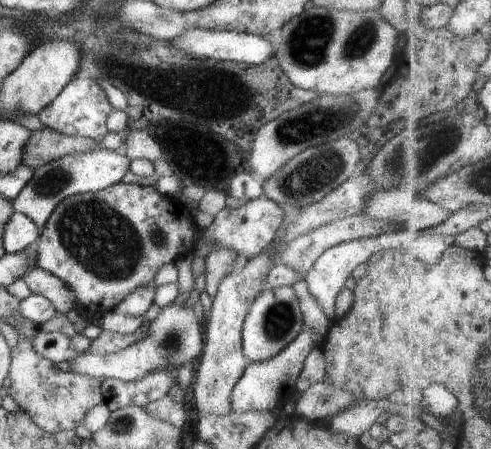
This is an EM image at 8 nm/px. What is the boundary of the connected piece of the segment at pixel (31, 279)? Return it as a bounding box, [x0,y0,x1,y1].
[22,266,76,313]

